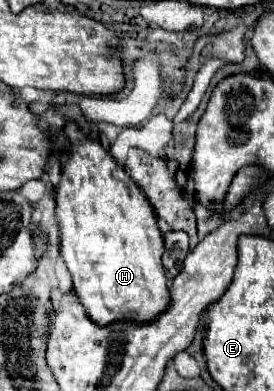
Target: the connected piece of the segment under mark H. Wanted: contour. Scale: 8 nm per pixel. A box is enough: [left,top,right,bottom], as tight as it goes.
[56,124,170,326]

